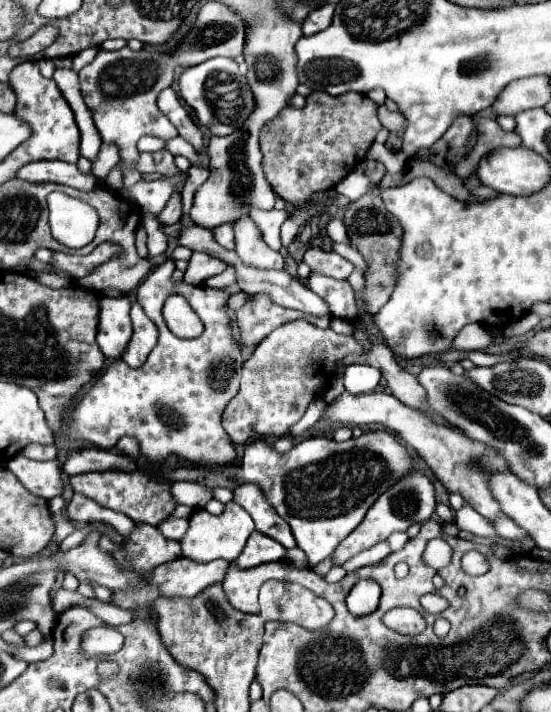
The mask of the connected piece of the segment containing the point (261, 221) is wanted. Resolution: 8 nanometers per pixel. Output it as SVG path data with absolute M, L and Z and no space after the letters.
M251 208L251 218L259 226L259 230L263 232L263 240L267 242L267 246L273 250L279 250L281 248L279 228L289 218L289 212L276 209L263 211L258 210L258 208Z

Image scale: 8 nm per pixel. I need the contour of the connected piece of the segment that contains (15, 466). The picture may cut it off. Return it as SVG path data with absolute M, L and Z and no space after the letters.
M17 454L7 462L7 468L35 496L55 498L63 494L63 470L59 468L57 460L39 462L29 460L23 454Z

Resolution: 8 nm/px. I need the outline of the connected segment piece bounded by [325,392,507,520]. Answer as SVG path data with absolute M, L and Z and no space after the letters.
M343 392L341 396L337 396L337 400L331 406L327 406L325 418L333 420L333 422L341 422L345 426L379 422L379 424L391 428L409 446L419 450L419 456L427 462L427 466L435 472L435 476L443 482L443 486L449 492L459 492L465 498L465 502L471 504L487 520L493 520L501 512L497 500L493 498L493 494L487 488L487 474L491 470L505 470L507 464L491 446L487 448L487 444L473 442L461 430L433 424L427 416L423 416L421 412L417 412L409 406L399 404L399 400L395 396L385 394L385 392L369 392L369 394L357 394L357 396Z

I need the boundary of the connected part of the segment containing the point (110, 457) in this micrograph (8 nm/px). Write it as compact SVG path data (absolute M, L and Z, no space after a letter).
M81 448L77 452L71 452L65 466L65 474L85 474L85 472L107 472L107 470L119 470L119 472L135 472L137 466L133 460L113 454L109 450L99 448Z

